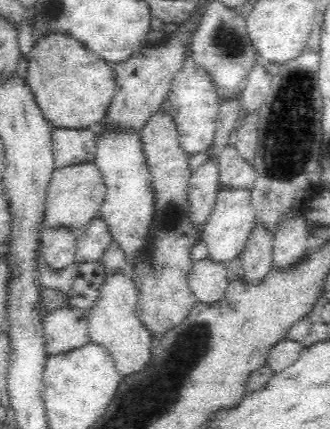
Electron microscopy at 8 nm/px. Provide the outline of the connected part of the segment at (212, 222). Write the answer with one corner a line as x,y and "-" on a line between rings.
224,190
217,192
212,214
208,218
203,233
203,241
206,243
207,260
214,265
221,265
225,268
226,264
241,258
242,252
246,249
246,244
250,235
255,230
255,210
249,199
250,191

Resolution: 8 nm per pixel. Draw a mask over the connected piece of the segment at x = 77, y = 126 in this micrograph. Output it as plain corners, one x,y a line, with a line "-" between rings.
49,36
32,48
27,58
25,86
30,91
43,120
52,129
97,130
115,91
111,65
70,36

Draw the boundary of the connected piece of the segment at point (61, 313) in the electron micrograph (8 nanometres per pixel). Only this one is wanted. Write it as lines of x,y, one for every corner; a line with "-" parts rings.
65,304
44,313
44,338
47,353
72,350
90,342
87,315
80,308

